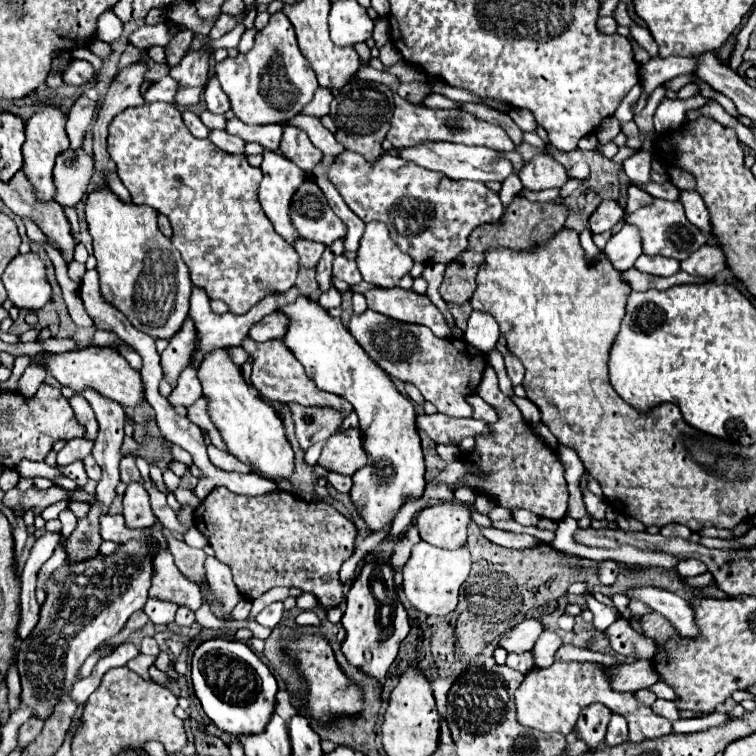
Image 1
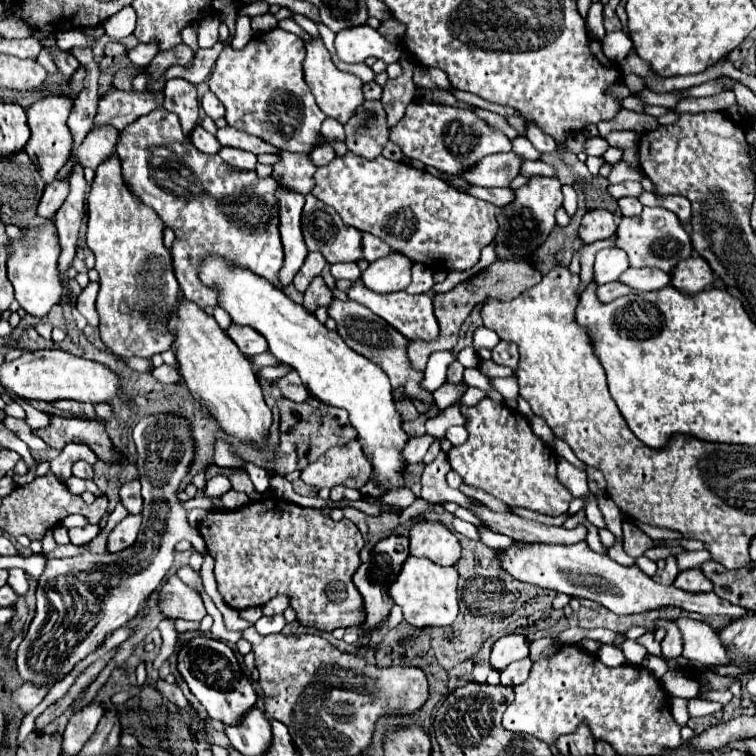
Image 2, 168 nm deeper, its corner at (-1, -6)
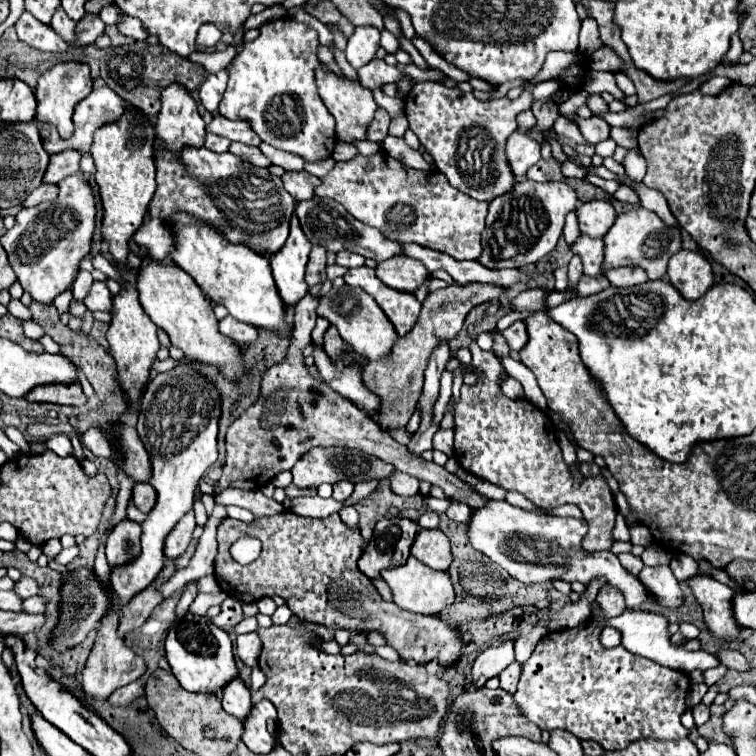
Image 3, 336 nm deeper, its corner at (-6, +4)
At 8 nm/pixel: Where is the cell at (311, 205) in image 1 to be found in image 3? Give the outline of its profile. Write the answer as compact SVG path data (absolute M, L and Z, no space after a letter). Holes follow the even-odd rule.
M314 196L306 202L298 202L296 206L296 214L300 218L300 226L306 234L306 238L312 244L324 246L328 252L340 252L340 250L348 250L348 252L356 252L364 258L374 258L376 262L392 258L400 252L400 246L388 238L382 236L382 232L378 232L376 228L370 228L366 224L362 224L360 220L356 220L354 216L350 216L346 212L346 208L342 208L342 204L338 204L336 200L322 200L320 196Z

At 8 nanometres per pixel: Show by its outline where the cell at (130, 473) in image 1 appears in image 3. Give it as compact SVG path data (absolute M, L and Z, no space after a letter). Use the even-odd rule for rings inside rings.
M134 484L134 496L132 496L132 504L140 510L140 512L144 512L144 514L148 514L150 510L152 510L152 506L154 506L154 500L156 500L156 494L154 494L154 488L150 488L150 484Z

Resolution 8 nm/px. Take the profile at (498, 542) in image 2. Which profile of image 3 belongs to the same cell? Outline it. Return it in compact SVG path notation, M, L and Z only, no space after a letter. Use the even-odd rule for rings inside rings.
M454 502L448 510L446 510L446 516L452 518L452 520L460 520L460 522L470 522L472 520L472 508L466 506L466 504L460 504L460 502Z

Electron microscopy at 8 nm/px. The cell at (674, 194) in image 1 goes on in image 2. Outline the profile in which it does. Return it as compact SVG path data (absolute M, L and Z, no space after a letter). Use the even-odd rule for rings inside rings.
M619 182L619 184L609 184L607 192L615 200L619 200L623 196L639 196L639 192L643 192L643 188L641 188L639 182Z

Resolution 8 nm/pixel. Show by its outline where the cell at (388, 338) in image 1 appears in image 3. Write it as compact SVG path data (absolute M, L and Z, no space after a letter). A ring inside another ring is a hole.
M346 284L338 290L332 288L328 294L320 296L318 316L328 318L338 328L344 342L348 342L354 352L366 356L368 360L386 360L386 356L390 356L390 348L398 340L398 334L394 332L390 320L382 316L382 308L378 308L378 304L374 304L374 298L360 288L350 288Z

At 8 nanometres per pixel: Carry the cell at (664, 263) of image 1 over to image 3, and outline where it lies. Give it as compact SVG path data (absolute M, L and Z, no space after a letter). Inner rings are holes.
M612 268L610 272L606 272L606 278L610 280L612 286L620 286L620 288L636 286L650 280L646 272L642 272L642 268Z

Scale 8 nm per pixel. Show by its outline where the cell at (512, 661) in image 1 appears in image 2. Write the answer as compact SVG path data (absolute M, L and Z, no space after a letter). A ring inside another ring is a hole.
M523 658L523 660L519 660L519 662L509 664L509 666L501 672L501 686L511 686L511 688L515 688L515 686L523 684L523 682L527 680L527 676L529 676L531 664L533 664L533 662L531 662L529 658Z

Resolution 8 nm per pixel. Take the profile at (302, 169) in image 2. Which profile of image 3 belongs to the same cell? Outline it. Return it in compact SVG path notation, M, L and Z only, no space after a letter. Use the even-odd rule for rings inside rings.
M300 170L300 172L286 172L282 176L282 182L284 188L292 194L292 198L300 202L300 200L310 200L314 196L314 188L320 184L320 178L312 176L306 170Z

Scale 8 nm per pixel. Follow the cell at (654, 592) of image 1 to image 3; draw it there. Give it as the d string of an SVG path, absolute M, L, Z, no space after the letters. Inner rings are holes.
M730 648L718 650L718 652L716 652L716 658L718 658L720 664L724 664L726 668L734 668L734 670L748 670L748 668L750 668L748 662L746 662L746 658L744 658L740 652L730 650Z

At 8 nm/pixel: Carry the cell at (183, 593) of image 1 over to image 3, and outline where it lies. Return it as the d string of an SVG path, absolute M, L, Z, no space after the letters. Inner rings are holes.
M224 592L220 594L198 594L196 600L190 604L190 614L196 614L196 616L206 616L206 610L210 606L216 606L216 604L222 604L222 600L226 598Z

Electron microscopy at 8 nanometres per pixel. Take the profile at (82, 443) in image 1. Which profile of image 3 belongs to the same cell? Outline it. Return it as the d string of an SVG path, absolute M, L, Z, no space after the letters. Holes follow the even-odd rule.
M90 428L82 434L82 444L98 458L108 458L112 454L112 448L100 428Z

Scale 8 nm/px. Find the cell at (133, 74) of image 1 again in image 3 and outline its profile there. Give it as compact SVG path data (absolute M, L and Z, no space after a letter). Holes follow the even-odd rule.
M60 152L58 156L52 156L50 164L48 164L48 170L44 174L44 182L58 184L62 178L78 172L82 156L84 154L80 154L80 152L64 152L64 154Z

